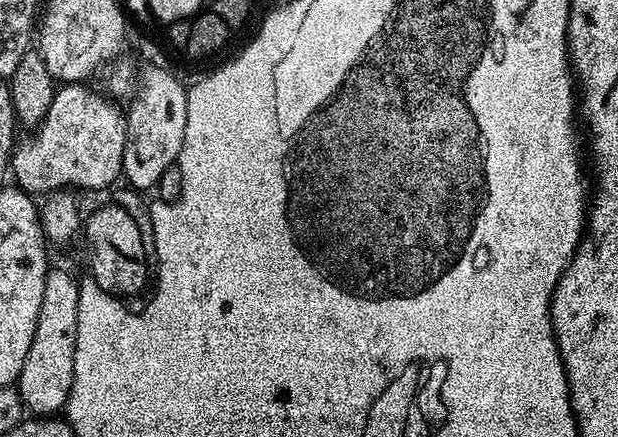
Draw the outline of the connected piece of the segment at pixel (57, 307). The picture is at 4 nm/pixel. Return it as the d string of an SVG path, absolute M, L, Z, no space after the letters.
M51 268L49 272L47 272L46 278L44 279L44 300L40 303L40 319L36 319L36 335L32 335L32 347L28 347L28 359L24 359L24 371L20 371L20 375L18 376L16 382L16 388L18 390L18 394L20 395L20 399L22 400L23 406L25 406L29 412L30 409L34 412L31 414L54 415L57 414L54 413L57 409L59 412L65 410L66 408L66 400L70 394L72 379L74 378L74 360L76 359L76 307L80 303L80 291L78 290L79 284L79 278L74 278L73 275L66 269Z

